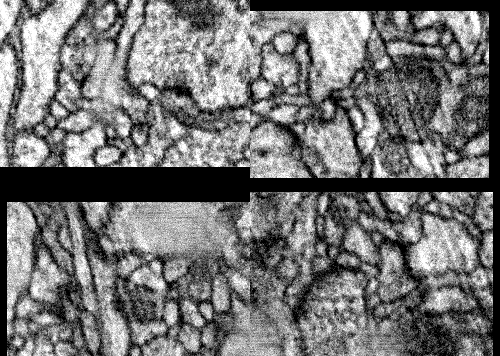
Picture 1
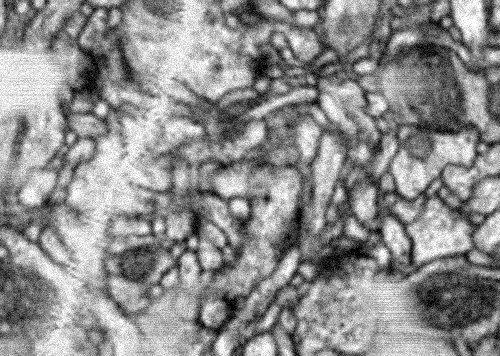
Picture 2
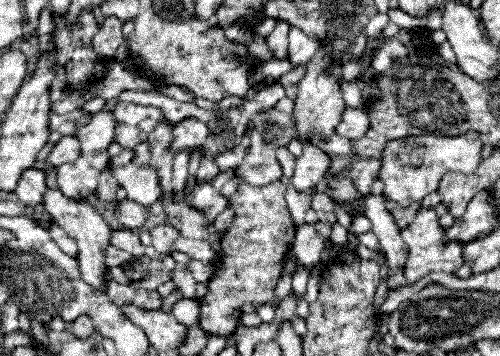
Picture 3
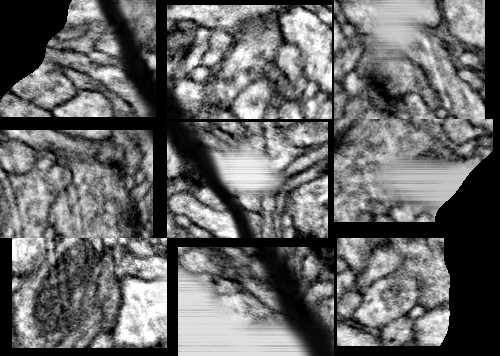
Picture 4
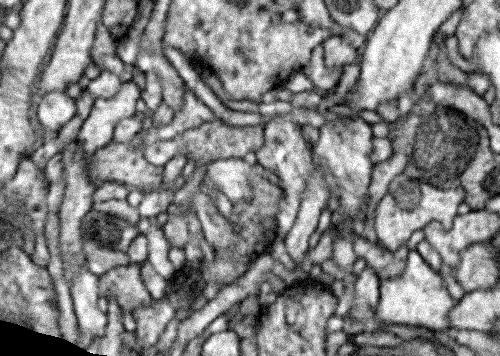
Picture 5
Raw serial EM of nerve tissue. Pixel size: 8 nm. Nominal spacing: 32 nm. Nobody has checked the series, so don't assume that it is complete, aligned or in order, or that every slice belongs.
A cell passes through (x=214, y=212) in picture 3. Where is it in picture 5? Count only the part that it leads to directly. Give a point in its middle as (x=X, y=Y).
(x=230, y=177)

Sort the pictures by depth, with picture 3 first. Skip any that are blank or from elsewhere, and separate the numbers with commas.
3, 2, 4, 5, 1

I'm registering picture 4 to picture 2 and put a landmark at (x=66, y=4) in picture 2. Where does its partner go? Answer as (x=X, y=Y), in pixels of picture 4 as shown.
(x=453, y=97)

